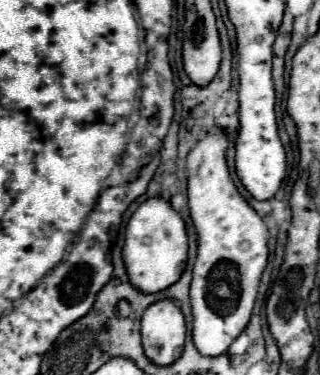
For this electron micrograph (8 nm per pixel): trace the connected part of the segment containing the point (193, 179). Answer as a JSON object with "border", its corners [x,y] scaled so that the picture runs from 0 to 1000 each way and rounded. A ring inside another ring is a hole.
{"border":[[[678,344],[678,349],[647,355],[634,371],[622,371],[616,387],[584,413],[591,568],[597,568],[597,584],[603,584],[603,595],[616,605],[616,627],[622,627],[616,696],[603,712],[603,749],[597,749],[603,915],[622,931],[622,941],[647,947],[647,952],[678,952],[678,947],[703,941],[716,931],[716,920],[728,915],[728,904],[772,872],[791,813],[797,813],[809,744],[816,744],[822,717],[834,712],[834,685],[841,685],[841,664],[834,664],[841,611],[822,595],[822,584],[803,573],[803,563],[741,509],[741,499],[722,477],[716,445],[709,445],[709,424],[703,424],[709,387],[716,387],[716,376],[709,376],[703,349]],[[684,749],[703,749],[722,765],[722,787],[703,797],[666,787],[666,765]]]}

